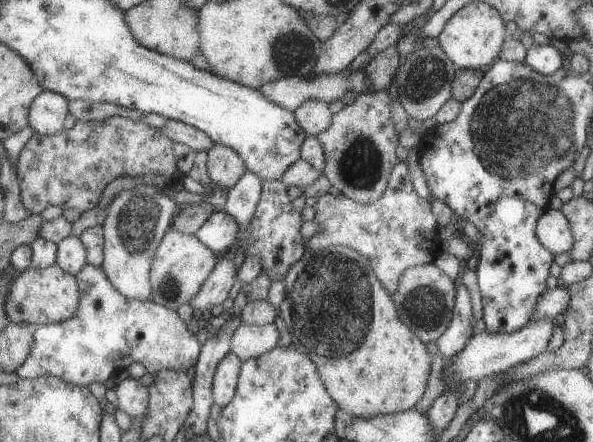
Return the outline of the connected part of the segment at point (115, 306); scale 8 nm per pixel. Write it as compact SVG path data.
M85 264L76 278L80 299L75 317L38 326L33 349L16 371L19 378L53 375L89 387L91 383L105 383L131 363L142 363L153 375L161 369L186 371L195 367L202 346L177 310L147 299L127 299L113 287L102 267Z

